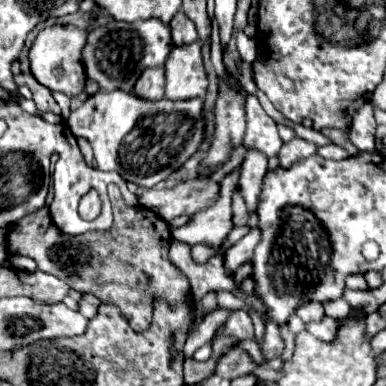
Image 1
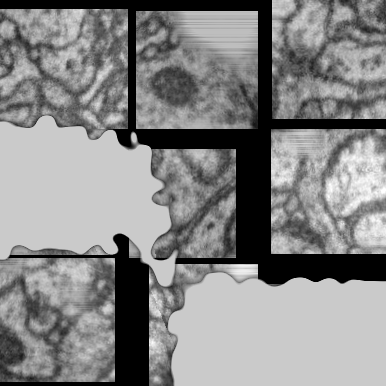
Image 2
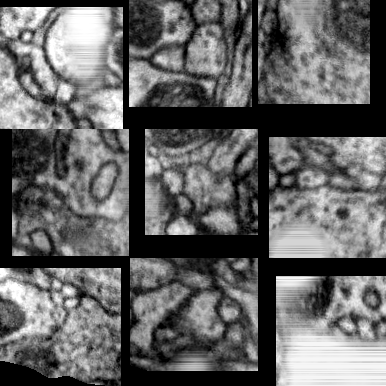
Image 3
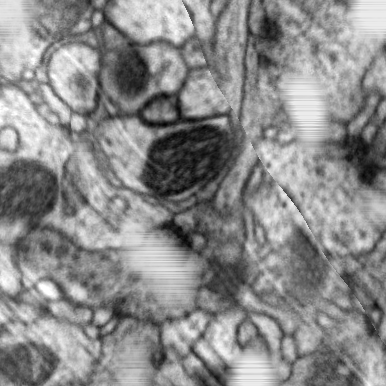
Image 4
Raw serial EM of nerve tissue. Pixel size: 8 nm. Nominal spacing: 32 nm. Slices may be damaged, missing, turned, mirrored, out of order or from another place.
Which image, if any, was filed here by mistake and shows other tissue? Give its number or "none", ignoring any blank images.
2

